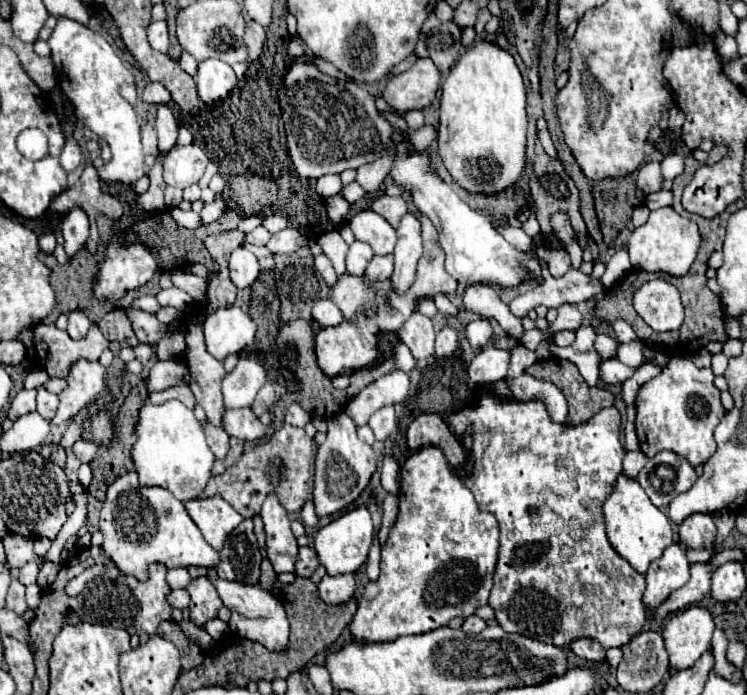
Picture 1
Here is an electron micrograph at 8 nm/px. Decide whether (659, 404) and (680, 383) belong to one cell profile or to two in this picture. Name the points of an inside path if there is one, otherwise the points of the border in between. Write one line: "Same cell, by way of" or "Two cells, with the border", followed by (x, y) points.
Same cell, by way of (671, 395)

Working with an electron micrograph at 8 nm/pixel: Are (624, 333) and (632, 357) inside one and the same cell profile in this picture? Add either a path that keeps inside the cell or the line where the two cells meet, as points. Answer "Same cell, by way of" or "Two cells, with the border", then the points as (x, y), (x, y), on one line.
Two cells, with the border (619, 344), (641, 341)

